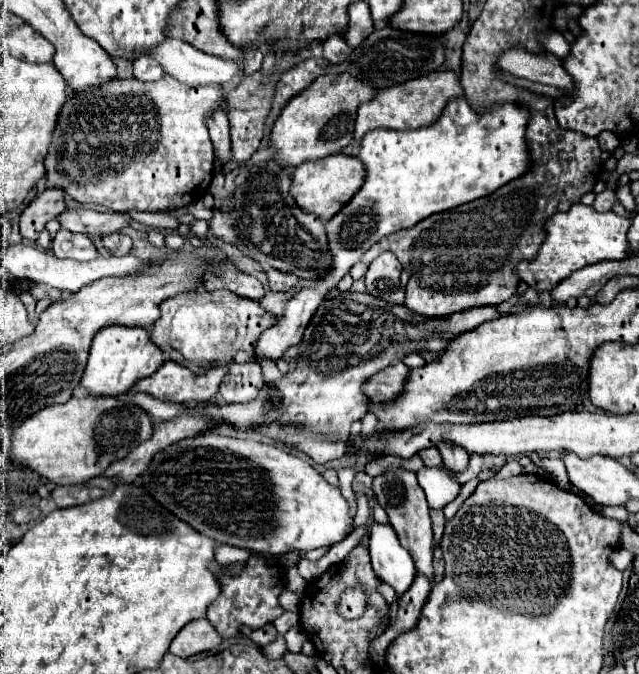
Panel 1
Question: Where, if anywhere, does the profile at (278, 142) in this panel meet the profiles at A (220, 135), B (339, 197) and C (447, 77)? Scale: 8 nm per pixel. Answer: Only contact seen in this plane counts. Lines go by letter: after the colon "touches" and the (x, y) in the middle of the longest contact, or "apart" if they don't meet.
A: apart
B: touches (316, 159)
C: touches (357, 114)

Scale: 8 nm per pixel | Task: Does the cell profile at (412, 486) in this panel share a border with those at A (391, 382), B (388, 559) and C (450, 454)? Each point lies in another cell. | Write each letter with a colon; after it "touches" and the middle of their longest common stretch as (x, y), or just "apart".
A: apart
B: touches (403, 546)
C: apart

